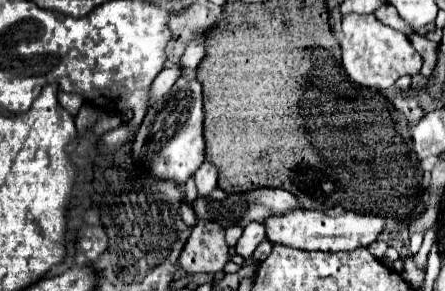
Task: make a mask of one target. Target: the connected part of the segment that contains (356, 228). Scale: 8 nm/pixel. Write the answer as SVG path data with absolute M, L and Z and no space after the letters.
M333 207L325 211L295 209L285 215L273 215L265 221L267 239L271 243L281 243L307 251L351 251L357 247L367 247L373 241L377 241L383 227L385 227L385 217L359 215L353 211L345 211L343 207Z

